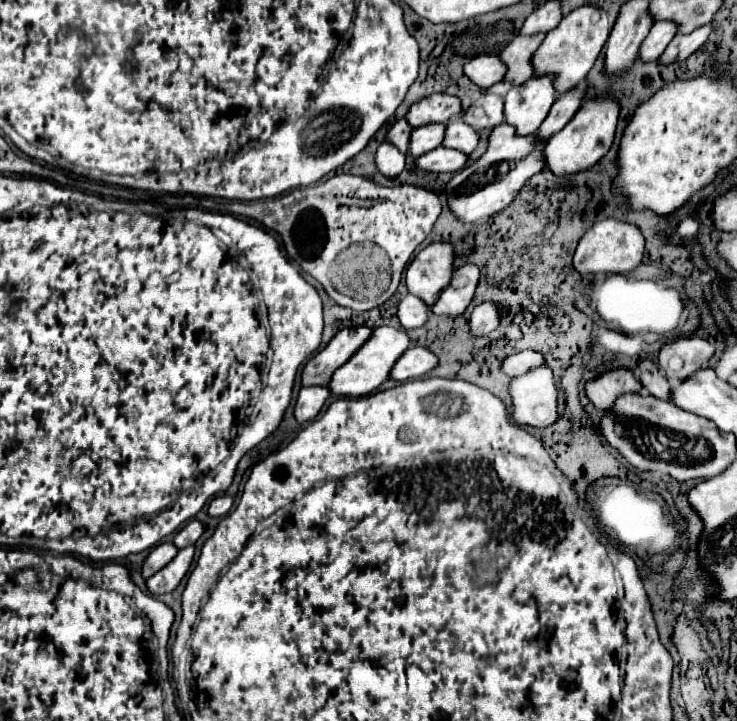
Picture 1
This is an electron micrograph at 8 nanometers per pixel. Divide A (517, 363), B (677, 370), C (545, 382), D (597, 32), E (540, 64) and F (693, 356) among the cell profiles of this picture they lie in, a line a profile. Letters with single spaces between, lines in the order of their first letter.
A
B F
C
D E

